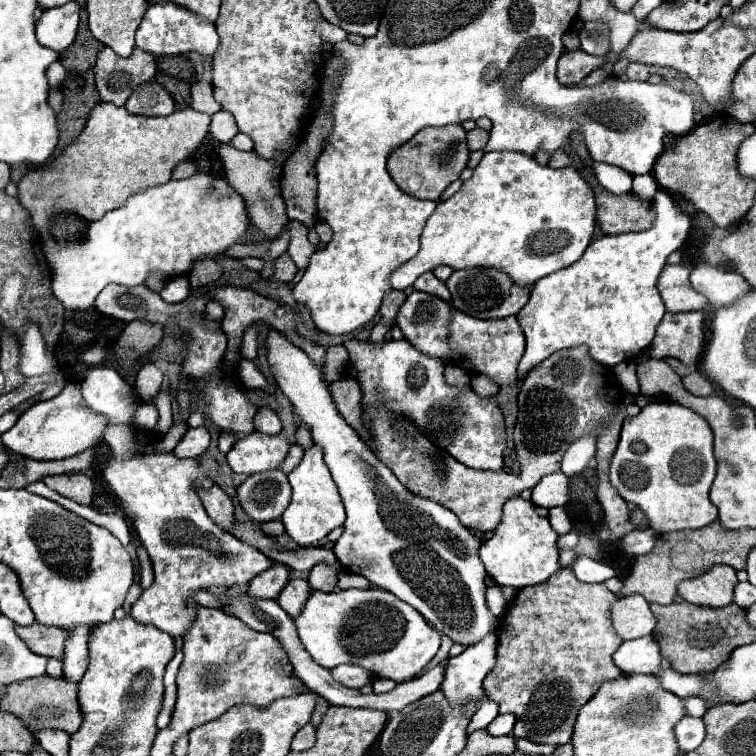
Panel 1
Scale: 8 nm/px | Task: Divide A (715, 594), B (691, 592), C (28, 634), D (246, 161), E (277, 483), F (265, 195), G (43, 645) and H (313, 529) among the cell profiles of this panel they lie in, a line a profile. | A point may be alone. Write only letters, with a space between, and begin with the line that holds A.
A B
C G
D F
E
H

